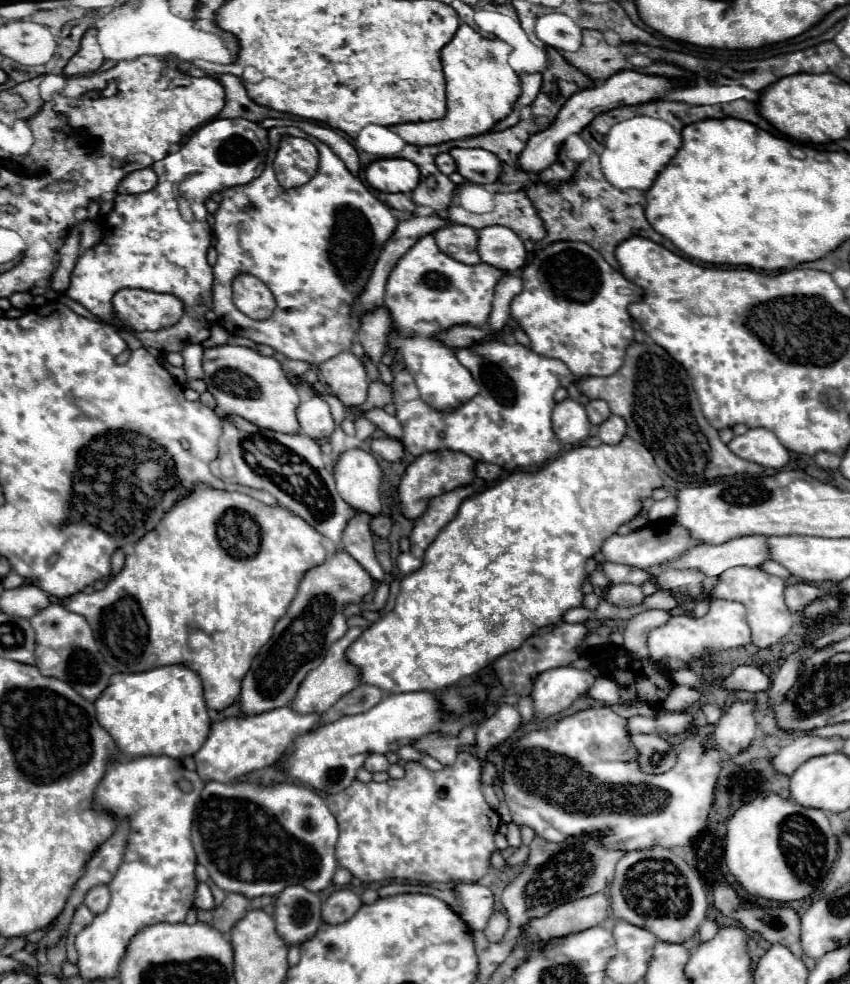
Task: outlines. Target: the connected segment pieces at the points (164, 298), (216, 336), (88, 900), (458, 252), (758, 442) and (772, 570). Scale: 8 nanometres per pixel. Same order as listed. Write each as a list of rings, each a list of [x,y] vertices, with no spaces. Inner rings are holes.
[[[119,290],[113,296],[119,318],[133,330],[161,330],[177,324],[183,316],[183,302],[171,294],[149,290]]]
[[[215,324],[215,326],[211,326],[211,336],[203,342],[203,346],[207,348],[207,346],[217,346],[217,344],[225,344],[229,340],[229,334],[227,334],[227,330],[221,326],[221,324]]]
[[[95,886],[87,892],[85,896],[85,906],[93,912],[93,914],[101,914],[103,910],[107,910],[109,906],[109,890],[107,886]]]
[[[447,224],[433,232],[433,238],[445,254],[463,262],[463,264],[479,264],[481,258],[477,254],[477,230],[463,224]]]
[[[751,428],[743,436],[735,436],[729,442],[729,450],[743,460],[775,470],[781,470],[789,462],[789,452],[785,446],[765,428]]]
[[[773,560],[763,562],[759,568],[761,568],[761,570],[765,570],[767,574],[775,574],[775,576],[779,576],[779,578],[783,578],[783,580],[787,580],[787,578],[791,576],[791,574],[789,574],[781,564],[777,564],[777,562],[773,562]]]

